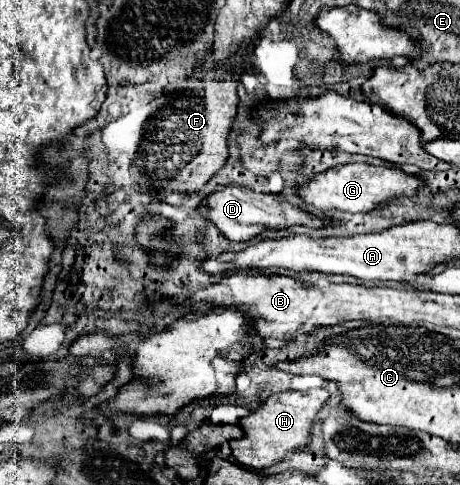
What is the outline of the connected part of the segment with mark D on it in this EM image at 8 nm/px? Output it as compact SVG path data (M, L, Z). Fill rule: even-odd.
M227 185L221 191L215 191L213 195L209 195L205 199L203 215L231 241L249 241L249 239L261 235L263 231L279 231L279 229L287 229L291 225L305 225L311 229L329 225L325 217L313 215L297 205L291 205L291 203L279 199L277 195L263 195L263 193L255 193L247 187L235 187L235 185Z

